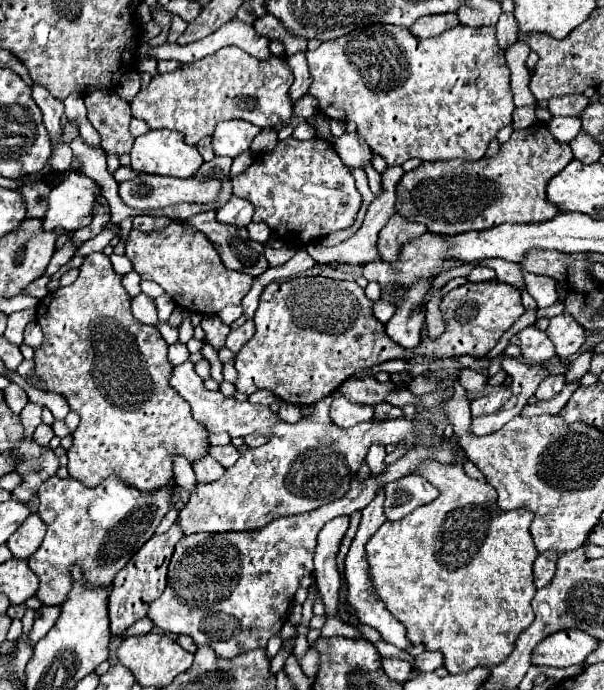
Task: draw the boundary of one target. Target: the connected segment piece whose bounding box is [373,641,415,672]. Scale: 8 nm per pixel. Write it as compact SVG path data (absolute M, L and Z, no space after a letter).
M385 641L377 642L377 644L373 644L375 648L377 648L379 654L381 657L399 657L401 659L407 660L413 668L413 672L415 669L415 657L411 656L408 652L405 650L399 649L392 644L389 644Z

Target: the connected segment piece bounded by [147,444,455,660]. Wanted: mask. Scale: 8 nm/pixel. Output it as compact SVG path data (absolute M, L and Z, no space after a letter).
M433 444L433 446L413 446L403 458L389 464L383 474L371 474L365 480L359 480L357 474L351 480L351 488L347 496L325 504L317 510L311 510L307 514L299 516L281 516L279 520L273 520L265 528L259 528L255 532L223 532L223 534L191 534L177 542L171 564L169 564L169 576L167 576L167 588L165 592L149 606L149 618L155 622L157 628L171 632L171 634L187 634L195 640L197 646L211 646L219 658L231 660L243 652L249 652L253 648L265 648L267 640L275 634L279 634L281 626L287 622L287 610L293 602L293 594L299 588L299 580L303 576L313 574L313 556L317 546L317 534L319 530L333 518L341 514L353 514L357 510L363 510L375 494L389 482L395 482L407 474L415 474L419 464L423 460L437 460L441 464L455 464L451 460L451 448L447 444Z

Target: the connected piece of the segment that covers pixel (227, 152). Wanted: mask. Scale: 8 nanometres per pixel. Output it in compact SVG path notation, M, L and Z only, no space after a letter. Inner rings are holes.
M227 120L223 124L215 126L213 132L213 152L215 156L229 156L235 158L249 150L251 140L261 132L261 128L255 128L253 124L247 124L243 120Z

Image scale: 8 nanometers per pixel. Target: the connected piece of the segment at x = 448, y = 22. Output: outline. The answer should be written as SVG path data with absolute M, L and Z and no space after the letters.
M431 14L431 16L419 18L409 30L417 38L433 38L433 36L439 36L441 32L457 26L457 24L459 22L457 22L455 14Z

